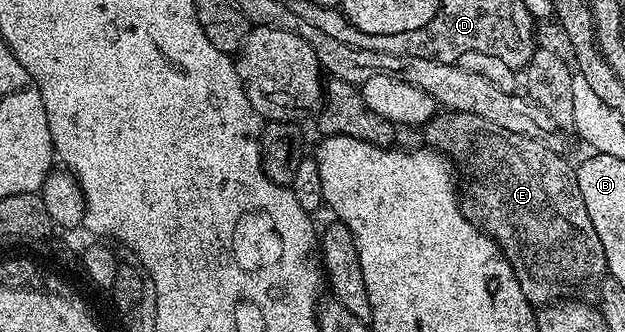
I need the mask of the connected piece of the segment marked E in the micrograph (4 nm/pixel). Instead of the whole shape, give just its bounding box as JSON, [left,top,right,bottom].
[426,111,607,305]

